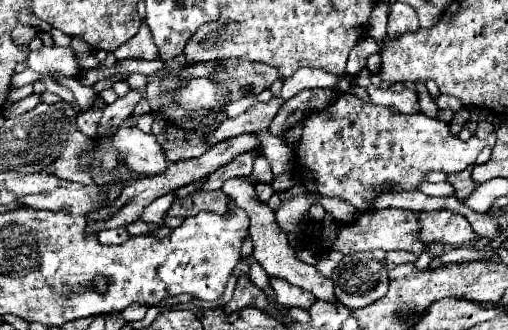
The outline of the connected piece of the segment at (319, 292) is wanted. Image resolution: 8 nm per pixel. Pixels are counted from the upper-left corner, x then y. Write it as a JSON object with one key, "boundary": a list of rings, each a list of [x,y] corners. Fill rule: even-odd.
{"boundary":[[[234,177],[234,179],[228,179],[222,187],[222,191],[234,201],[238,203],[238,207],[244,207],[244,211],[248,213],[250,217],[250,237],[254,241],[254,253],[252,257],[264,267],[264,271],[268,275],[274,275],[274,277],[282,277],[286,279],[288,283],[300,287],[300,289],[306,289],[310,293],[314,293],[318,299],[322,301],[330,301],[330,303],[336,303],[336,297],[334,297],[334,285],[328,277],[324,277],[316,267],[312,265],[306,265],[302,263],[298,257],[296,257],[296,251],[290,247],[288,243],[288,237],[286,233],[276,225],[276,219],[274,219],[274,211],[258,201],[256,197],[256,191],[254,191],[254,185],[250,185],[248,181],[240,179],[240,177]]]}

